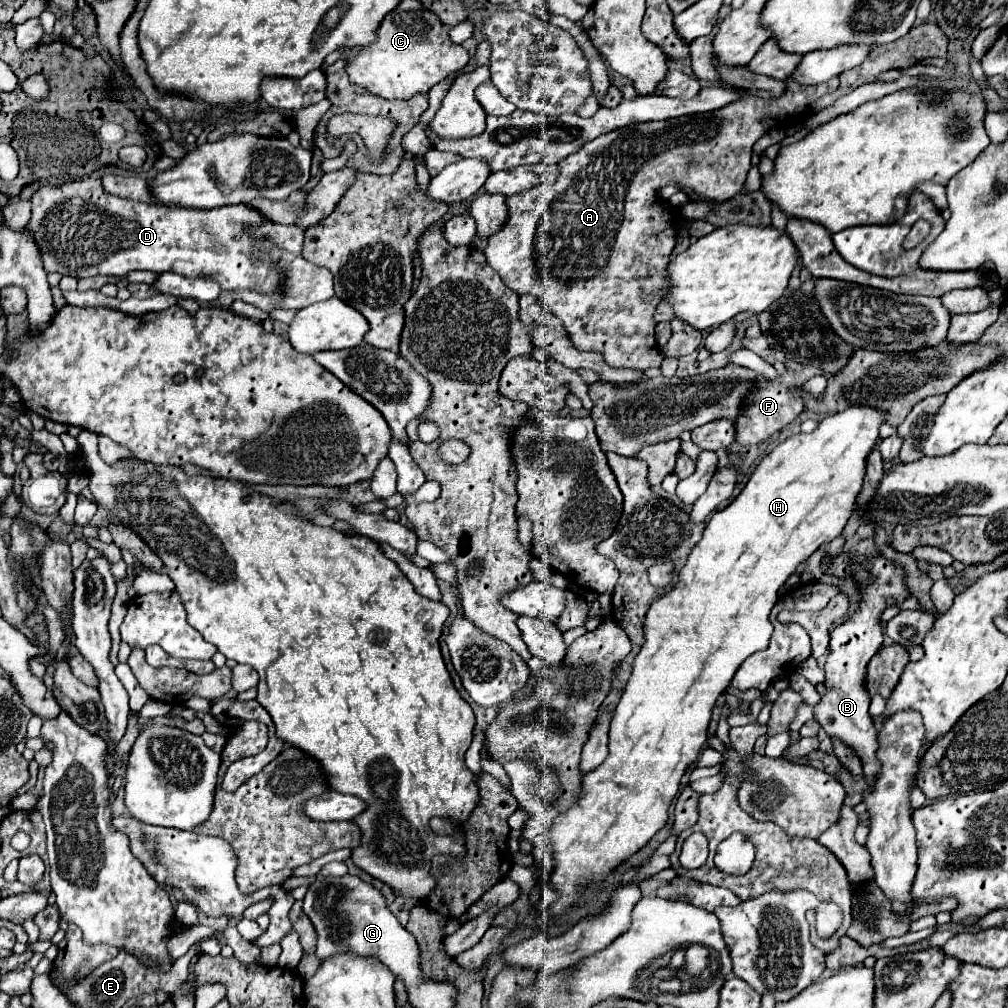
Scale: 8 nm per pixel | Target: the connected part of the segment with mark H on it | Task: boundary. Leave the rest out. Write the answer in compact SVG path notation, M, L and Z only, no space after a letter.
M848 407L840 413L834 413L834 415L828 415L824 417L818 427L812 431L812 433L798 433L798 435L792 435L788 437L786 441L782 441L778 447L774 447L762 461L760 465L754 469L750 481L746 483L746 487L742 489L742 493L722 511L716 511L710 519L710 523L706 525L704 529L704 537L702 541L692 549L686 565L682 567L680 571L680 581L676 583L676 587L672 591L668 591L664 597L660 599L654 599L648 613L646 613L646 619L644 619L644 635L646 635L646 643L642 645L640 653L636 655L634 659L634 669L632 669L632 675L624 687L624 693L622 693L622 699L616 707L616 713L612 717L612 723L610 723L610 753L606 757L606 761L602 765L598 765L598 769L594 769L594 773L588 773L586 775L586 781L582 781L582 797L580 801L570 807L568 811L564 811L558 821L554 821L554 825L550 827L550 833L548 833L548 839L552 843L552 851L554 851L554 873L552 873L552 879L550 883L560 891L560 899L556 901L556 905L552 905L550 909L542 910L540 917L542 921L552 921L554 917L558 915L564 915L568 907L572 905L578 905L584 901L584 897L580 897L580 883L588 881L588 879L596 879L596 881L602 881L602 877L616 865L620 865L626 857L630 857L632 853L636 853L640 847L644 847L652 835L664 827L664 823L668 821L668 805L672 803L672 799L676 797L678 793L678 787L680 787L680 777L684 775L686 767L692 765L698 757L698 751L702 747L702 743L706 741L706 729L708 729L708 723L710 723L710 717L712 717L712 707L716 703L716 699L720 697L720 693L730 685L736 669L756 651L762 651L766 649L770 637L772 637L772 623L770 623L770 611L776 603L776 593L778 589L784 585L784 581L796 571L796 567L808 559L822 543L828 543L832 539L836 539L842 529L846 527L852 511L854 511L854 505L856 505L856 497L858 493L862 491L862 485L864 485L864 475L866 475L866 459L872 451L872 447L878 443L880 439L880 425L886 423L886 411L884 409L874 409L874 407Z

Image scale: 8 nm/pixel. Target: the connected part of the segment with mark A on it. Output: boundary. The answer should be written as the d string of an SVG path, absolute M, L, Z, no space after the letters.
M788 77L780 97L760 99L736 89L740 97L712 113L648 121L610 131L566 157L560 163L562 173L554 185L536 185L526 193L506 197L508 221L488 239L486 261L512 291L518 295L536 295L550 313L558 315L580 351L598 351L612 367L642 371L660 367L664 357L654 339L654 311L668 289L668 257L678 241L678 213L674 207L664 207L662 197L658 197L660 189L676 185L696 193L700 191L708 199L732 199L746 181L752 145L766 131L794 121L818 97L836 87L838 77L820 85L802 85L794 77Z

